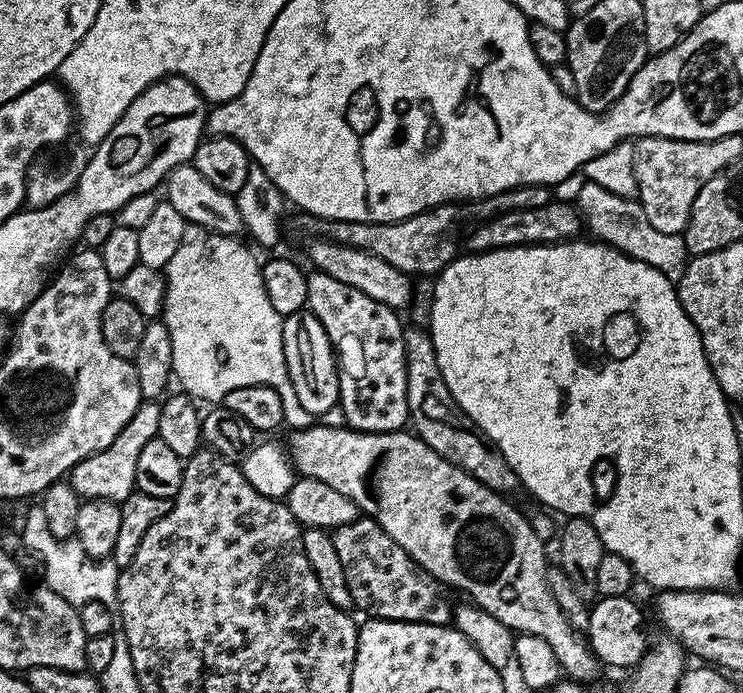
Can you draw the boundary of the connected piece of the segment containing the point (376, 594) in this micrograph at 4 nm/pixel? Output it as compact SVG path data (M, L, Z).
M357 518L354 522L350 522L346 526L335 529L332 532L332 541L334 542L334 550L338 550L338 558L342 558L342 566L346 570L346 582L350 586L350 598L353 605L362 611L368 612L369 617L377 620L415 620L418 624L442 624L447 625L453 619L454 608L453 605L448 605L448 600L443 596L442 585L439 580L433 580L424 569L420 568L415 562L414 558L410 558L410 554L406 554L406 550L402 550L402 546L398 546L398 542L394 542L394 538L390 538L390 534L386 534L386 530L382 530L382 526L377 520L371 518Z

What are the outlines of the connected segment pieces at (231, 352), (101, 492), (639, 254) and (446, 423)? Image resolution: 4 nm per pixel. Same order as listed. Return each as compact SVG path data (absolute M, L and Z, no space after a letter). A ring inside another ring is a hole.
M189 224L182 234L182 246L178 246L174 258L170 258L166 275L166 302L164 303L164 325L170 330L174 346L172 371L175 379L187 395L197 401L223 401L230 390L238 386L270 386L282 398L284 424L290 426L301 415L298 394L290 382L286 366L284 339L282 330L284 321L274 310L270 298L266 298L266 286L260 273L262 264L250 249L244 248L243 239L235 236L223 236L206 230L197 224Z
M144 400L138 410L134 410L134 418L118 430L118 438L106 446L106 450L98 450L82 462L72 467L70 483L76 493L84 500L115 500L124 501L131 492L137 491L136 475L138 474L138 457L146 446L146 442L158 437L158 414L160 404L155 400Z
M588 180L581 185L576 206L587 229L589 226L592 232L590 234L601 243L616 248L624 256L654 266L660 273L665 274L669 281L678 284L690 258L683 235L663 234L662 230L655 229L646 215L646 210L642 209L639 199L635 197L612 194Z
M409 327L404 334L404 351L408 353L408 414L415 435L419 436L422 442L426 442L430 450L446 458L446 462L464 469L490 490L512 494L508 492L518 488L514 470L506 462L506 458L502 458L500 451L485 439L475 422L456 405L454 394L450 394L446 386L446 378L442 378L442 370L438 370L438 354L434 350L431 335L425 329L423 332L420 328Z

